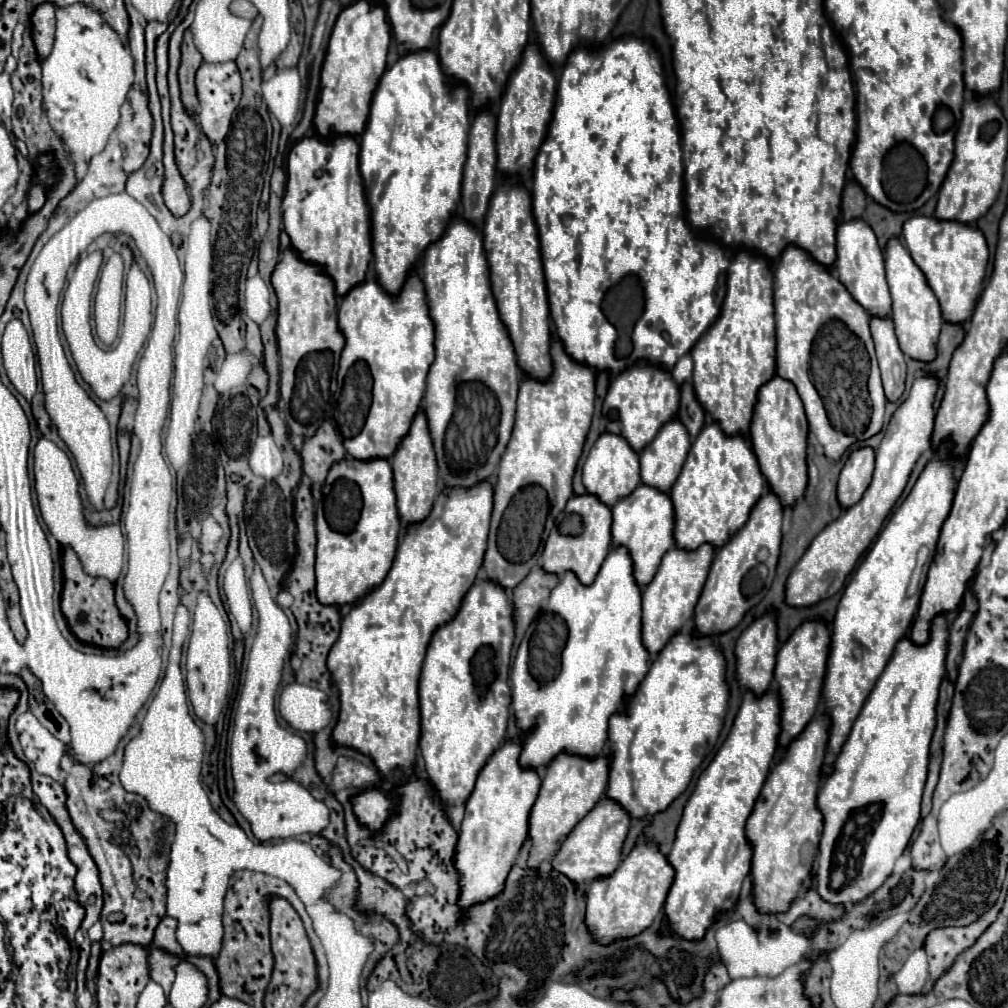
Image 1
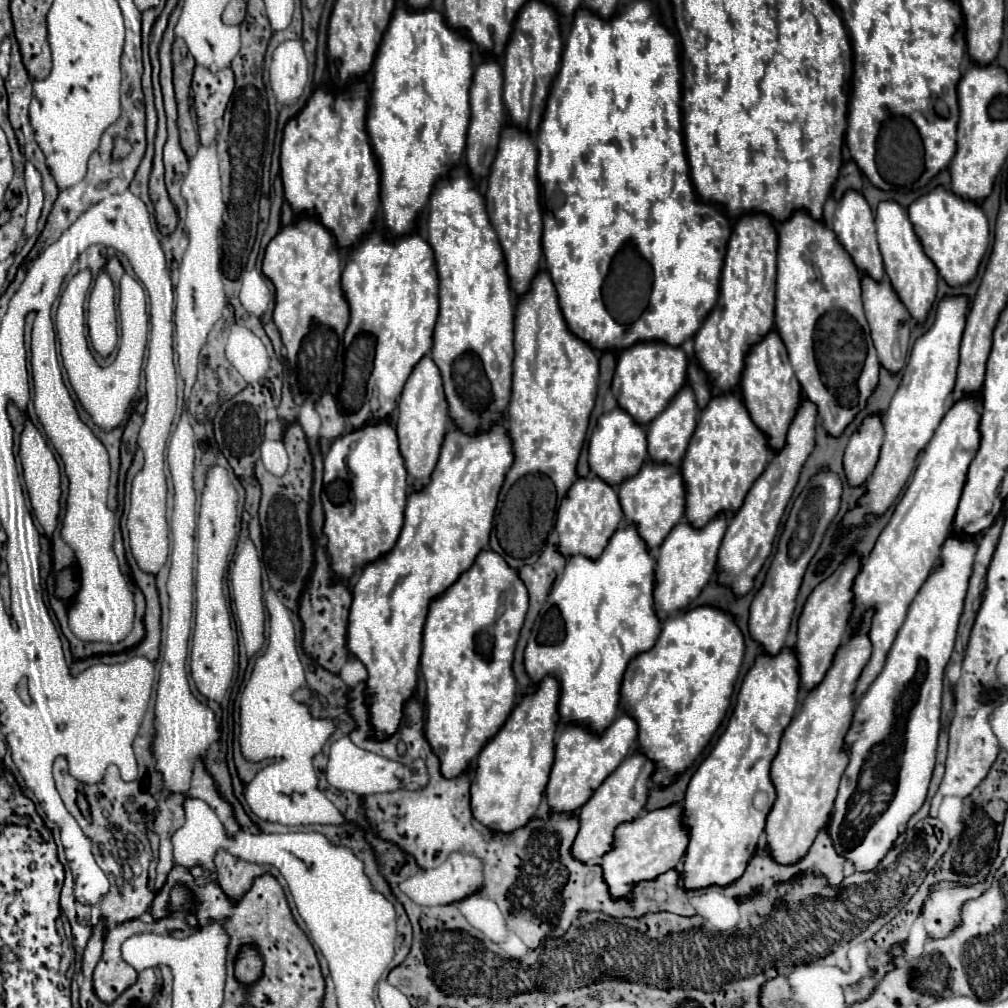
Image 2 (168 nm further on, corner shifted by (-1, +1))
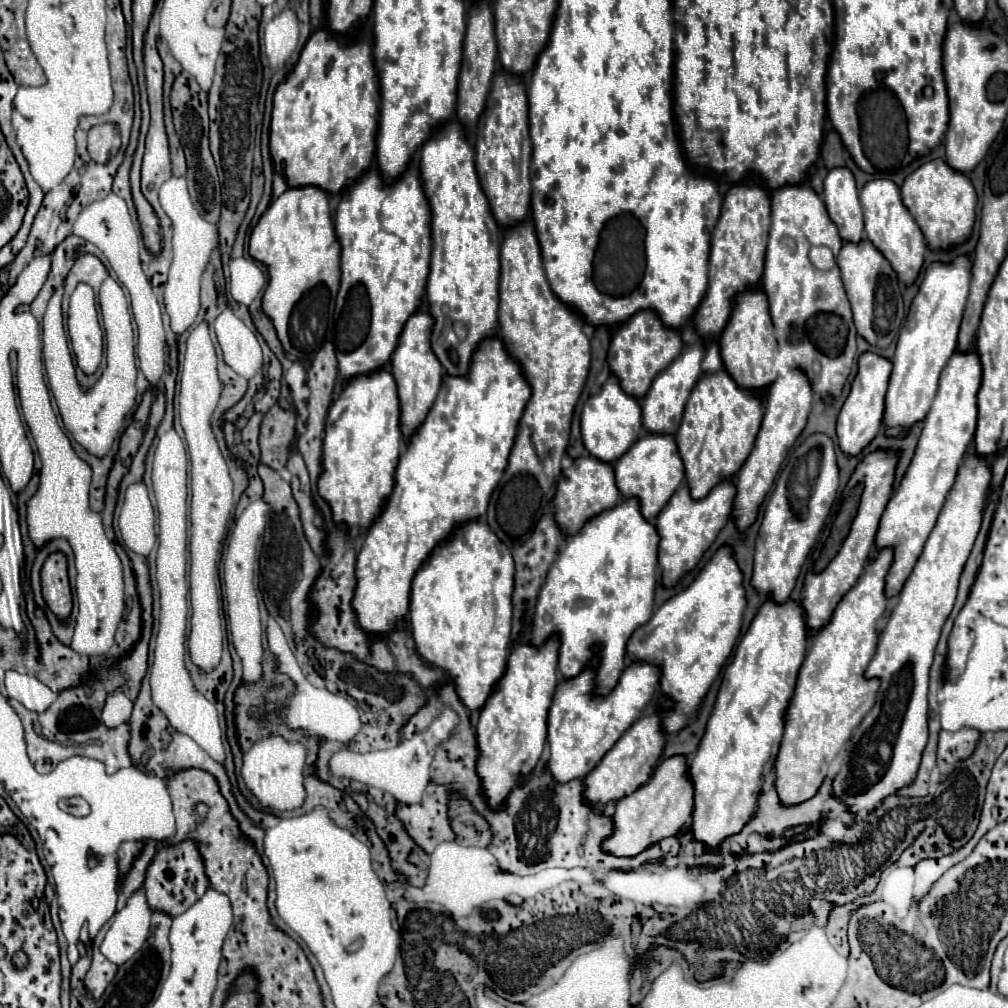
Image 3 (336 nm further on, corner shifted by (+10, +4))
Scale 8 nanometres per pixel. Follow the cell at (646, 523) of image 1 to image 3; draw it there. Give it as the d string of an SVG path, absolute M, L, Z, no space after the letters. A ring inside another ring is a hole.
M644 433L620 459L614 461L616 485L624 497L638 497L640 509L646 519L654 519L668 503L668 497L684 481L684 463L678 455L678 447L668 433Z

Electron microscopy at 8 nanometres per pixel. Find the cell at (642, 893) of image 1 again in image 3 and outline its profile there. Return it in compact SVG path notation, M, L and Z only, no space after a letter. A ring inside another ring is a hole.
M684 755L666 757L662 763L656 765L652 777L644 785L640 785L640 789L636 789L636 793L630 793L628 797L618 801L618 809L614 813L614 833L612 833L612 837L608 837L604 841L602 847L606 853L612 853L616 857L638 855L650 843L656 843L656 841L670 837L670 835L676 835L682 831L682 827L686 829L692 823L692 809L694 809L694 785L692 785L692 779L688 775L686 757Z

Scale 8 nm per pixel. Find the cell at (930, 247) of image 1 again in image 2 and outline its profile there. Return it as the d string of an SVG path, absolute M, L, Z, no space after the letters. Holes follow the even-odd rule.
M935 188L931 194L925 194L915 200L909 206L907 214L925 254L937 266L939 276L951 288L969 284L977 276L979 264L989 246L989 226L981 206L963 200L945 188Z

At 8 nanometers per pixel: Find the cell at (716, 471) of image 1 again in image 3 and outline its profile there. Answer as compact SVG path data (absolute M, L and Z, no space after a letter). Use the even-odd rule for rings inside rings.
M726 369L704 373L698 379L676 433L676 443L686 467L686 483L692 497L706 497L714 485L738 473L752 451L764 415L762 409L762 391L738 387Z

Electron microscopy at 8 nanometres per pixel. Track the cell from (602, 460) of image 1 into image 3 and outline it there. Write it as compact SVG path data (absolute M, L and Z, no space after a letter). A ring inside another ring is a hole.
M610 375L606 383L600 387L596 395L590 395L582 409L582 441L590 455L594 455L600 461L612 463L632 441L636 441L638 435L642 435L642 407L640 401L628 393L622 391L620 381Z

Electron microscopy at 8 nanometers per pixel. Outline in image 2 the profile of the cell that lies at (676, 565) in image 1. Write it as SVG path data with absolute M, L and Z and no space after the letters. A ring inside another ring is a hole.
M721 514L699 530L695 530L687 522L681 522L663 540L663 544L657 550L655 590L653 590L655 612L659 620L665 620L669 614L687 608L701 594L703 586L709 582L709 578L715 572L717 552L725 536L725 530L727 530L727 516Z

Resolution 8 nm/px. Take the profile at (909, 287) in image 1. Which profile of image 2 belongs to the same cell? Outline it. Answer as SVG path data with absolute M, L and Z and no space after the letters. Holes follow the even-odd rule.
M881 202L877 208L877 238L879 238L879 250L885 264L885 274L895 292L899 292L899 300L903 300L907 312L911 312L911 318L921 326L935 302L937 296L937 268L935 264L925 256L913 226L907 218L907 212L895 204L895 202Z

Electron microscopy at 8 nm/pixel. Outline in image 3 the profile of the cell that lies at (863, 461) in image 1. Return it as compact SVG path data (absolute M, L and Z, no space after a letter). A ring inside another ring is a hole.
M864 351L858 357L858 371L856 377L850 385L850 393L840 409L838 415L838 443L840 449L848 455L858 455L878 433L880 425L882 425L882 417L884 417L884 397L886 397L886 389L888 389L888 379L892 373L892 361L872 353L872 351Z

